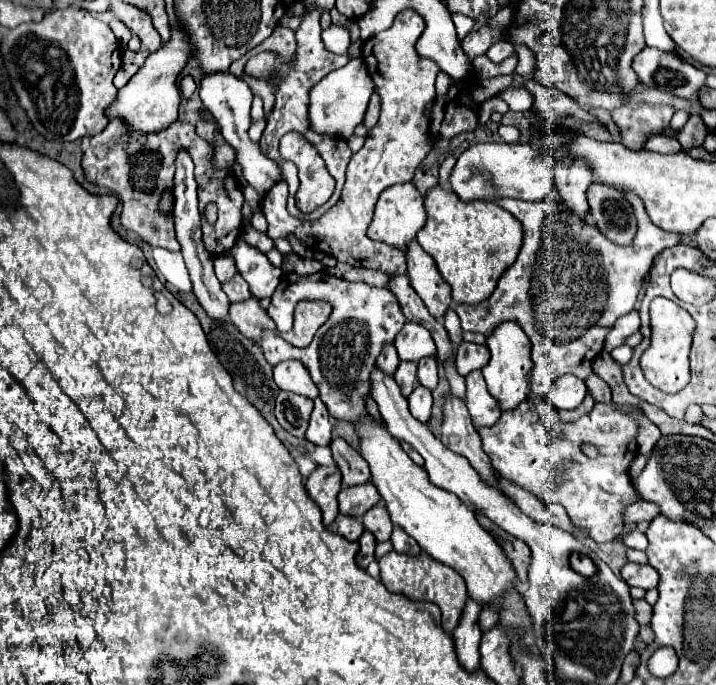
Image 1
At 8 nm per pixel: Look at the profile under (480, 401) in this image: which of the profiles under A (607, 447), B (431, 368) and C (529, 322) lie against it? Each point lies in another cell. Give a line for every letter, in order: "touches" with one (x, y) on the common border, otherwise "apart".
A: touches (492, 425)
B: apart
C: apart

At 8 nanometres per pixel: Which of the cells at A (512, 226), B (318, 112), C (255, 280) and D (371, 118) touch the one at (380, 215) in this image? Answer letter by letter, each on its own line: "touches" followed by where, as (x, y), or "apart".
A: touches (426, 217)
B: apart
C: apart
D: apart

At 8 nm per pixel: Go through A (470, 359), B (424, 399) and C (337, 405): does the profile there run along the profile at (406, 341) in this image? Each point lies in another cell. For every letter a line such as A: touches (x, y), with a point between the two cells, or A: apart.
A: apart
B: apart
C: touches (399, 330)

